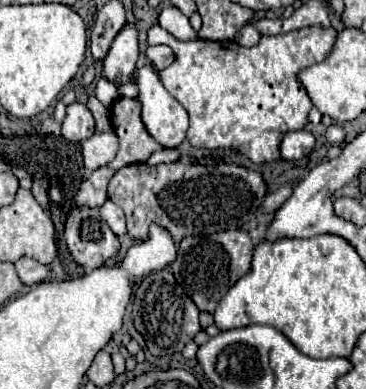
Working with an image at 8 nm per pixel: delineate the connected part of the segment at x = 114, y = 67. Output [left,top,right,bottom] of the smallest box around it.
[103,25,139,85]

